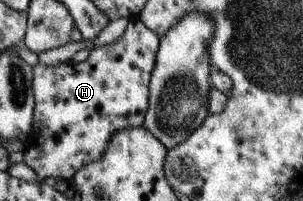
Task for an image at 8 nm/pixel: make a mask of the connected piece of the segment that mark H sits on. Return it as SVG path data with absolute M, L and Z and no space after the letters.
M137 17L128 20L123 34L116 40L109 44L93 46L85 61L64 62L58 67L37 63L32 67L33 115L30 131L21 151L21 161L27 164L39 179L71 179L78 169L100 159L115 132L142 125L148 106L148 81L155 63L158 38Z

